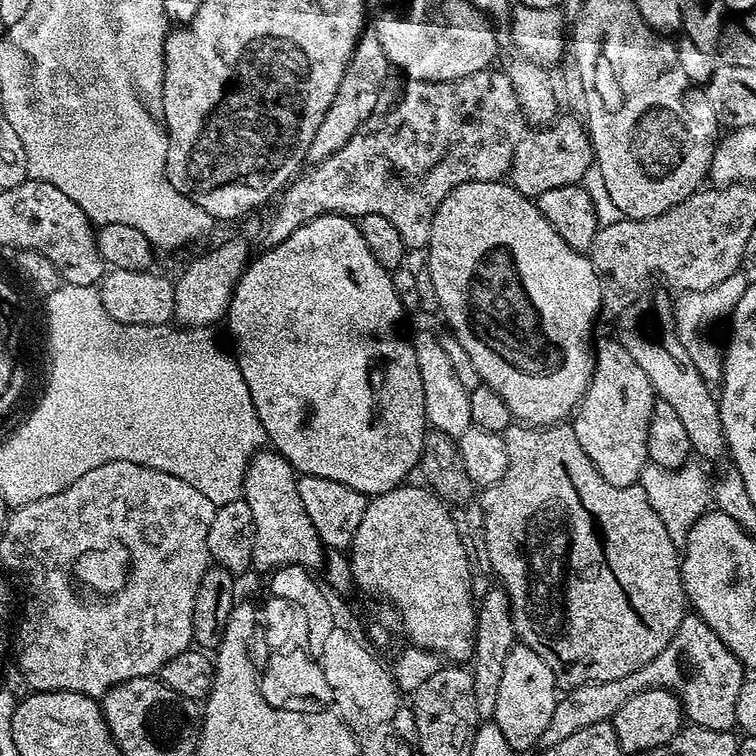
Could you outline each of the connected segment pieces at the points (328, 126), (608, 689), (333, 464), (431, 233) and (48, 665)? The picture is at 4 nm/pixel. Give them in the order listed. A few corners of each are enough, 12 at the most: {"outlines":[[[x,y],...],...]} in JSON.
{"outlines":[[[375,30],[361,32],[306,150],[320,164],[374,114],[390,78]],[[698,615],[642,670],[565,691],[540,748],[611,720],[646,688],[733,731],[746,669]],[[325,214],[232,291],[236,365],[297,473],[417,471],[393,273]],[[511,183],[426,249],[451,335],[529,426],[592,377],[604,289]],[[129,460],[15,509],[15,663],[102,698],[193,647],[217,505]]]}

